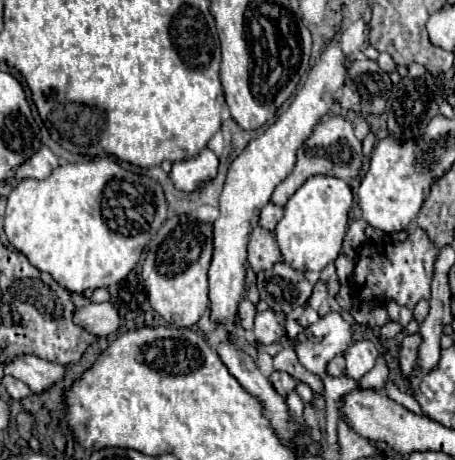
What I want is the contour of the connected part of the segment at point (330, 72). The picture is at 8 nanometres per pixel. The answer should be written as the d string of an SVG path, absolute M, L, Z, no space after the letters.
M336 35L322 53L316 67L310 69L304 87L296 93L290 107L276 119L274 125L254 137L228 169L220 193L220 217L214 221L214 253L208 269L210 319L224 327L226 333L236 331L238 327L238 303L246 293L246 247L252 229L258 225L258 213L262 211L262 205L270 201L276 185L290 175L298 147L318 125L322 115L330 111L334 105L334 95L344 85L344 79L346 61L340 49L340 35Z

